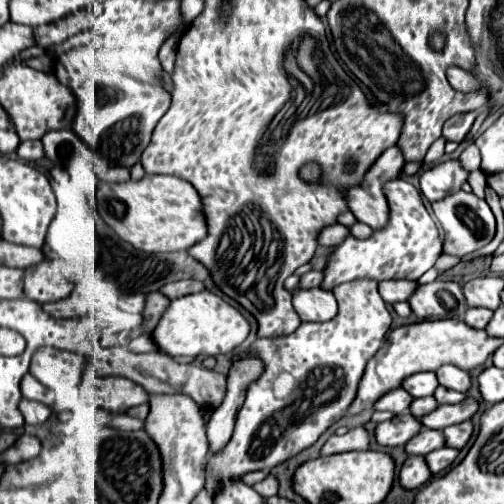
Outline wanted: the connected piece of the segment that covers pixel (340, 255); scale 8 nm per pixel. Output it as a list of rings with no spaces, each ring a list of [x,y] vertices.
[[[394,179],[384,185],[384,193],[390,205],[390,223],[382,231],[372,233],[370,239],[358,241],[354,237],[348,237],[328,261],[328,267],[324,271],[326,279],[322,283],[324,289],[332,289],[340,283],[366,279],[366,277],[390,277],[390,279],[416,281],[422,273],[426,273],[434,265],[434,261],[442,253],[438,227],[434,219],[428,215],[416,187],[402,179]]]

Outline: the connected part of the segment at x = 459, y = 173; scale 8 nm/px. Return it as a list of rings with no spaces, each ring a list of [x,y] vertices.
[[[448,159],[420,175],[420,189],[428,201],[438,201],[460,191],[466,179],[468,173],[460,167],[460,163],[456,159]]]

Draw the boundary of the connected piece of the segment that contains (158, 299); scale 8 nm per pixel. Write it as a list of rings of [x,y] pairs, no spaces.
[[[160,291],[146,295],[146,309],[142,313],[142,317],[144,317],[142,329],[144,331],[150,331],[150,329],[154,329],[158,325],[158,321],[162,317],[162,313],[166,311],[168,303],[170,303],[170,299],[166,295],[162,295]]]

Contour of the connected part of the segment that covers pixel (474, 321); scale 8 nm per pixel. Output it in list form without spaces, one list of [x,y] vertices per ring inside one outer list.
[[[468,309],[464,315],[464,323],[474,329],[484,329],[490,319],[492,319],[490,309]]]

